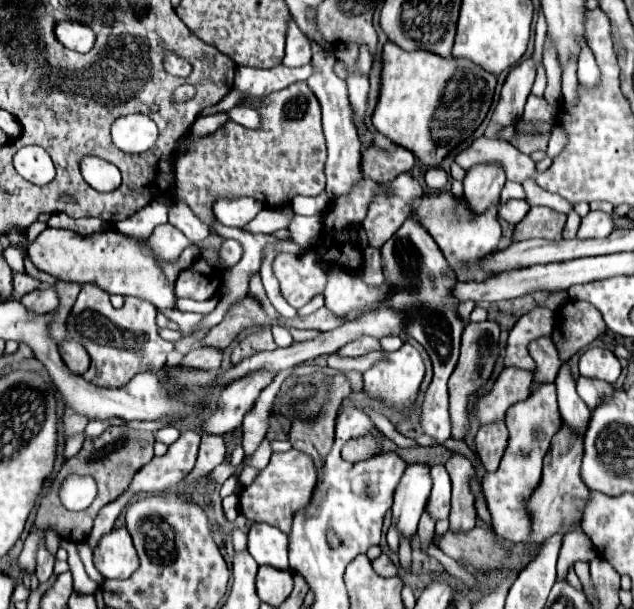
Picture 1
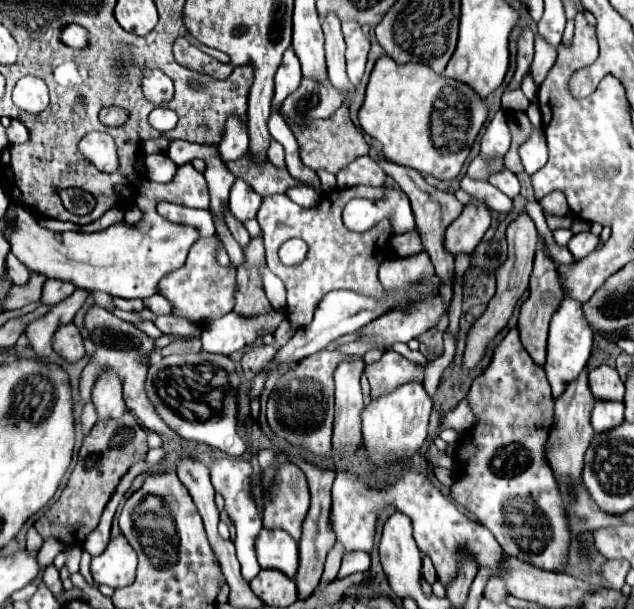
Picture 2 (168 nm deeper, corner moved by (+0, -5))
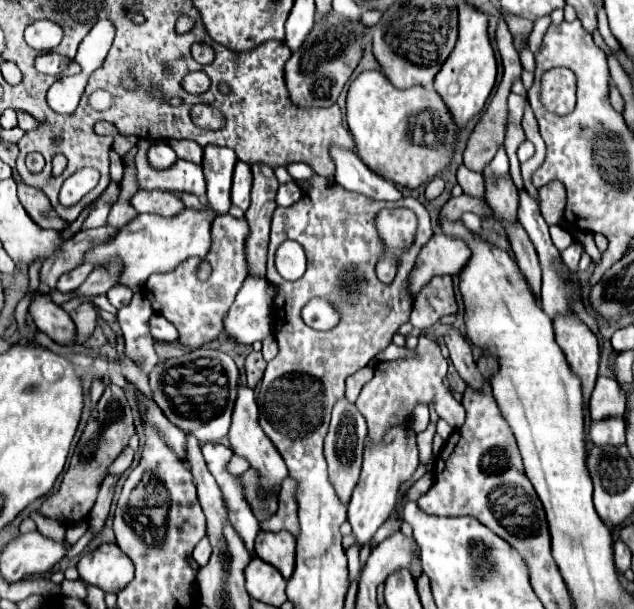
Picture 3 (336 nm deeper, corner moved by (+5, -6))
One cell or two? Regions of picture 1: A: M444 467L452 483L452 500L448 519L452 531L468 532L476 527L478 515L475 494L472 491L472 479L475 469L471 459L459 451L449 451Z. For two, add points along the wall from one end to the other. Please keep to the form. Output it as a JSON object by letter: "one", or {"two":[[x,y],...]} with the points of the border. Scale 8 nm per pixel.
{"A":"one"}

